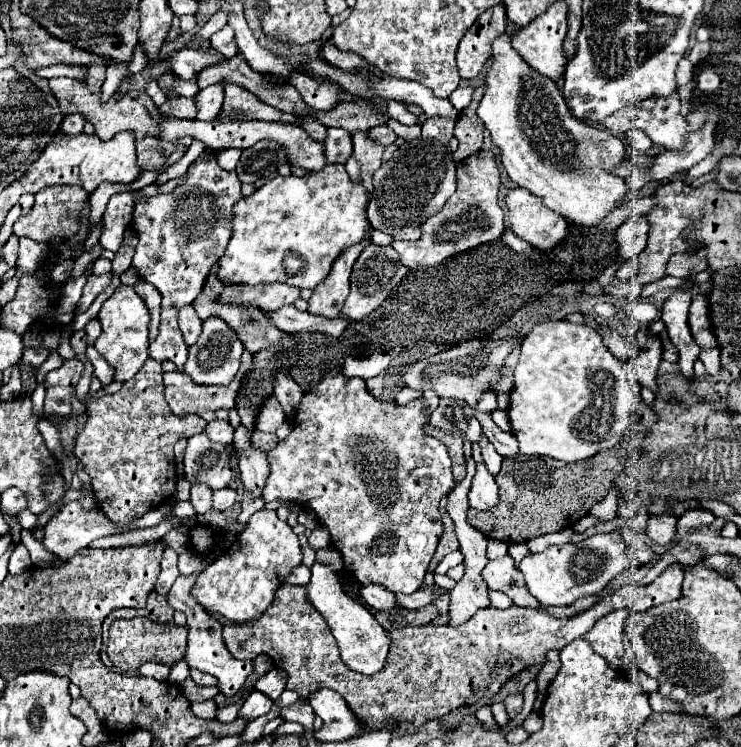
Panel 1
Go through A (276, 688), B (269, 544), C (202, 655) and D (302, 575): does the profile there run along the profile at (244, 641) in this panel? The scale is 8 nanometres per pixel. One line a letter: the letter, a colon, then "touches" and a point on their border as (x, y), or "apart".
A: touches (285, 673)
B: touches (264, 611)
C: touches (229, 651)
D: touches (296, 585)

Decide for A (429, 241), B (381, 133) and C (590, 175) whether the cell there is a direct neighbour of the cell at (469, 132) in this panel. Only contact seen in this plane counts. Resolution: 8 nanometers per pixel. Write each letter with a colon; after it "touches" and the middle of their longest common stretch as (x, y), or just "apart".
A: touches (469, 156)
B: apart
C: touches (478, 105)

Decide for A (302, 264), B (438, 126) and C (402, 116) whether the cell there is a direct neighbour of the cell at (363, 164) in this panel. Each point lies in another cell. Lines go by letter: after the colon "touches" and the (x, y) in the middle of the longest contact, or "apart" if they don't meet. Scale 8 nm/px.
A: touches (356, 181)
B: touches (372, 181)
C: apart

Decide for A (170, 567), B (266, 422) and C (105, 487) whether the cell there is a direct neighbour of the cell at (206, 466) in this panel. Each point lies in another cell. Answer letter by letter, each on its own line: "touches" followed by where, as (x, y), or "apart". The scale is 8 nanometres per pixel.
A: apart
B: apart
C: touches (195, 434)

